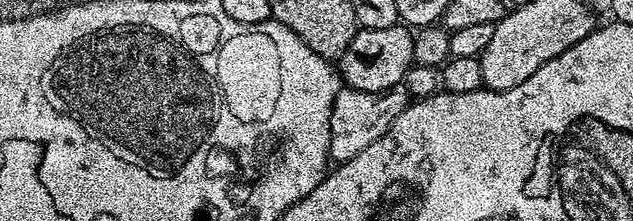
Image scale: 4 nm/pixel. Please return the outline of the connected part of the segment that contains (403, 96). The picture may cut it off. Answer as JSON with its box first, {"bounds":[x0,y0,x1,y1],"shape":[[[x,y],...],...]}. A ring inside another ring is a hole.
{"bounds":[329,85,409,164],"shape":[[[403,85],[390,87],[381,93],[365,93],[352,87],[344,86],[337,93],[335,104],[329,117],[329,156],[336,164],[349,161],[361,149],[373,145],[377,137],[381,137],[401,117],[401,113],[409,105],[409,94]]]}

